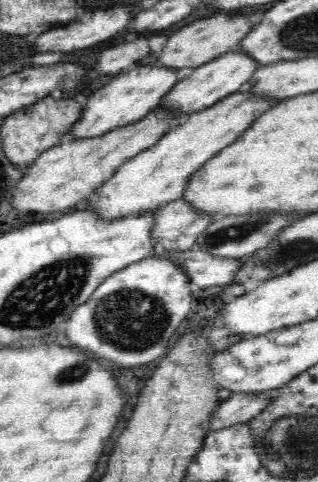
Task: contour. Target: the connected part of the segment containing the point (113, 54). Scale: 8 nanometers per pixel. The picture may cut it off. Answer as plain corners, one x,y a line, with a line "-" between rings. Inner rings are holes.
140,34
135,41
129,43
119,43
107,51
97,61
97,72
99,75
111,75
115,77
122,69
126,69
131,64
137,64
139,59
143,59
149,53
149,38
151,34

